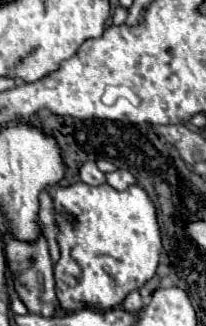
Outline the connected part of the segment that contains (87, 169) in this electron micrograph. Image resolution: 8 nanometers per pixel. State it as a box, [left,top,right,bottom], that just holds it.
[80,161,106,187]

